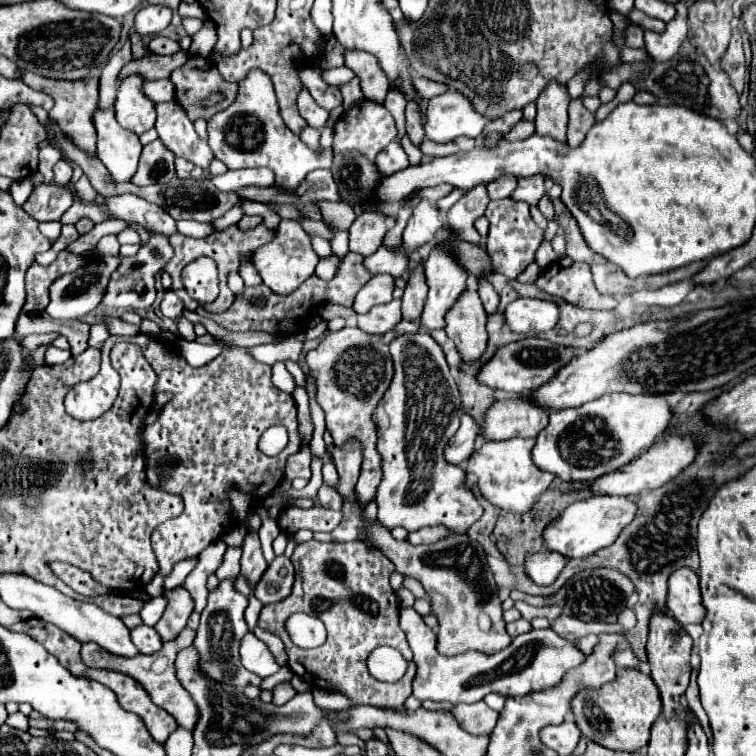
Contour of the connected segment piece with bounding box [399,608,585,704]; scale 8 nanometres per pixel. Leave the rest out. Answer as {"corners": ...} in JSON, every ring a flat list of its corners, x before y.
{"corners":[[401,608,399,626,407,636,407,642,413,650,413,660,417,664,417,674,413,678,413,696,417,700,473,704,483,700,491,692,501,694,505,698,525,696,533,690,557,686,563,680,565,672,569,668,579,666,585,658,585,654,581,654,581,650,573,642,559,638,551,628,521,634,505,650,493,656,467,652,449,658,437,652,435,632,425,626,423,618,413,608]]}

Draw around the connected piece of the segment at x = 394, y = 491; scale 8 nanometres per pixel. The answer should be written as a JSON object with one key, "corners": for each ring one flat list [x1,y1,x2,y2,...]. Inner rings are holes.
{"corners":[[417,332,417,334,407,334,407,336,395,338,395,340,391,342,391,356,393,356,393,364,395,364,395,376,393,376,393,382,391,382,387,394,381,398,381,402,379,402,379,406,375,408,375,414,373,414,375,424,377,424,377,434,379,434,379,438,377,438,377,448,379,448,379,454,381,454,381,472,383,472,383,478,381,478,381,484,377,486,377,496,375,496,377,506,379,506,377,518,379,518,379,522,383,522,383,526,387,526,387,528,403,526,403,528,407,528,409,532,413,532,413,530,419,530,419,528,425,528,425,526,439,526,439,524,443,524,443,526,447,526,453,534,463,534,463,532,467,532,467,528,469,528,473,522,477,522,477,520,481,518,483,508,481,508,481,504,479,504,475,492,465,484,465,470,459,468,459,466,455,466,455,464,449,464,449,462,443,458,443,448,447,446,447,442,455,436,455,432,457,432,457,428,459,428,461,394,459,394,457,384,455,384,455,378,451,376,451,370,449,370,449,366,447,366,447,362,445,362,445,356,443,356,441,346,439,346,429,334,425,334,425,332]]}

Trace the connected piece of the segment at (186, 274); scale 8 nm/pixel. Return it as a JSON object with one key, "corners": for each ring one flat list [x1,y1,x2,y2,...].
{"corners":[[199,258,183,270,183,282,191,298,197,302,213,302,219,294,217,266,211,258]]}

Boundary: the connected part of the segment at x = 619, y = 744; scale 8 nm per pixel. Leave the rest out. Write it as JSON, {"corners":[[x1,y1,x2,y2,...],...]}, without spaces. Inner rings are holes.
{"corners":[[619,668,615,682,603,686,601,690,577,694,571,706,575,724,583,736,609,750,623,750,631,754,647,746,651,724,661,716,661,698,655,682,635,668]]}

